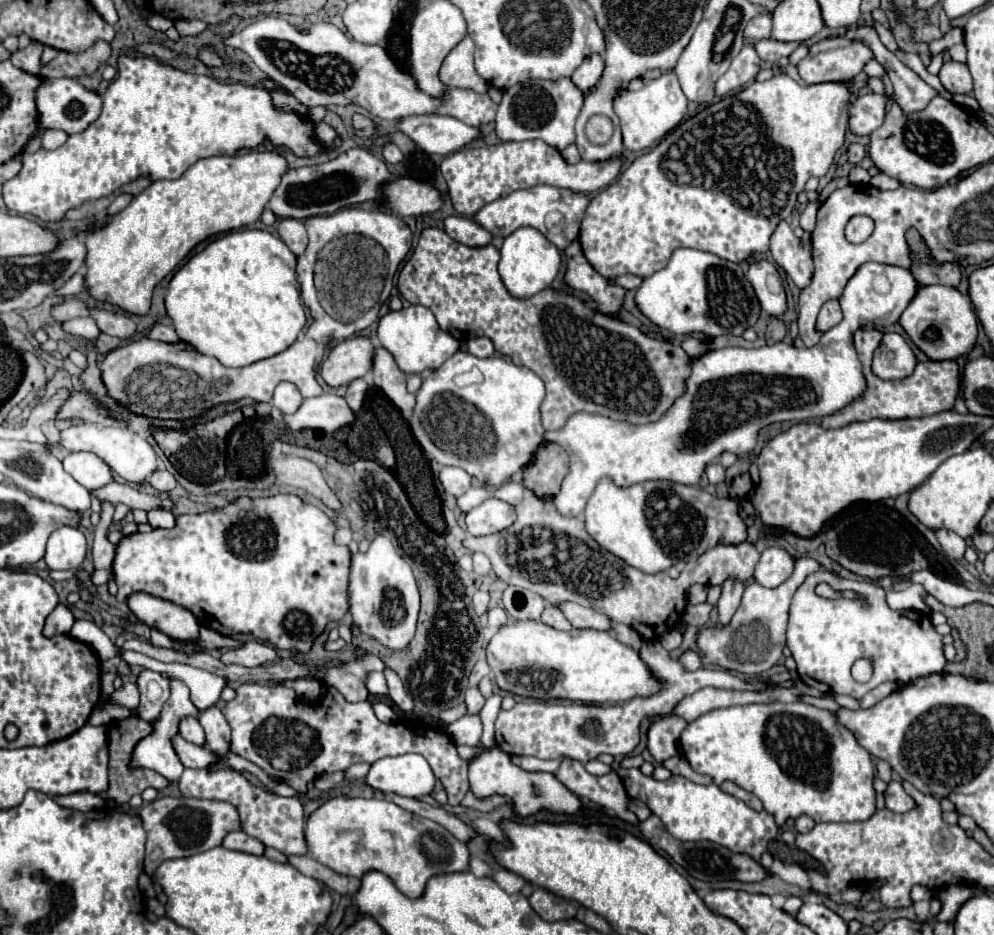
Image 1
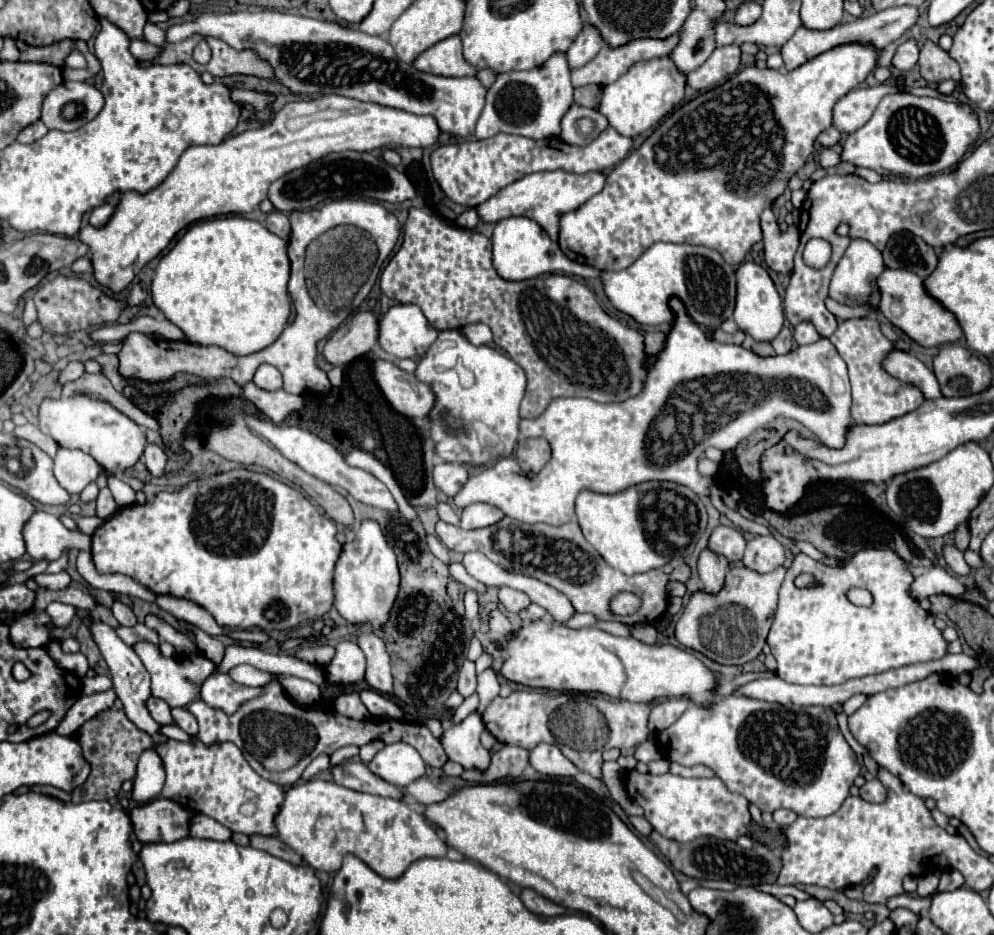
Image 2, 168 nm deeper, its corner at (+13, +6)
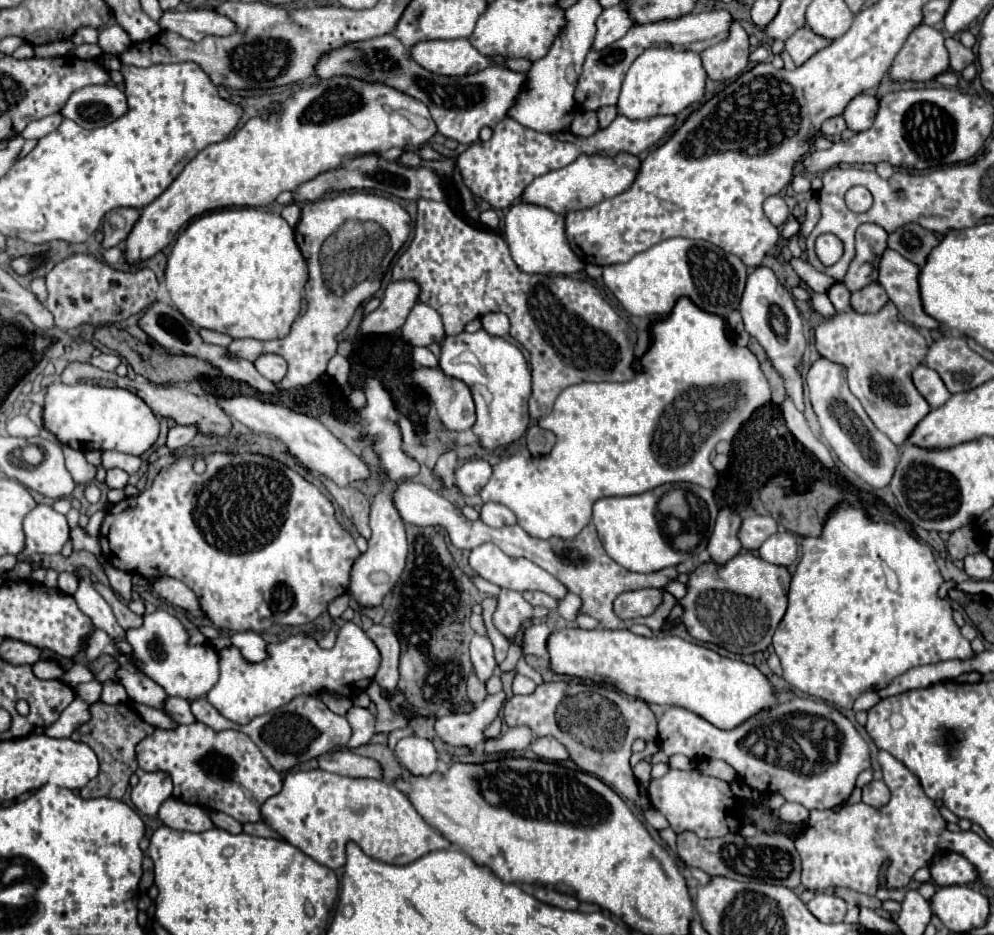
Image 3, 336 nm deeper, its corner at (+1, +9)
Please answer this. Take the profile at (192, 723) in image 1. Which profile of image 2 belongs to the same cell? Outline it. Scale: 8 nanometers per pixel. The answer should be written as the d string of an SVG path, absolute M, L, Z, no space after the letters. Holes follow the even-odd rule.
M150 695L148 701L146 701L146 709L148 709L148 713L152 715L152 719L154 719L156 723L160 723L160 725L168 725L168 723L172 723L170 707L168 707L166 701L156 699L156 697Z

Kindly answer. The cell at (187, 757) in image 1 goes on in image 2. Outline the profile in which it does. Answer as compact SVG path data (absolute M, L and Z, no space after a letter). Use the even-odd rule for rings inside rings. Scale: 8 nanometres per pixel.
M88 615L88 621L92 623L92 625L90 625L92 639L96 641L100 653L102 653L102 657L104 657L108 669L110 669L112 683L114 683L114 691L116 691L116 695L118 695L118 697L122 699L122 703L124 703L124 713L128 715L128 719L130 719L136 727L140 727L142 731L146 731L146 733L154 739L154 743L166 741L166 737L158 733L160 725L150 717L148 709L146 709L146 705L144 705L146 699L150 697L150 677L148 677L148 671L144 669L140 657L134 653L134 649L132 649L130 645L126 645L126 643L116 635L116 631L114 631L110 625L94 621L92 615Z

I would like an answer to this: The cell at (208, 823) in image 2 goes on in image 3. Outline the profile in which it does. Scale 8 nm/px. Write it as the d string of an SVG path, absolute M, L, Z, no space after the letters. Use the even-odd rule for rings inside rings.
M168 798L162 806L158 816L162 818L162 822L170 828L176 830L186 830L186 832L206 832L216 828L210 814L200 808L200 806L192 806L186 802L180 802L176 798Z

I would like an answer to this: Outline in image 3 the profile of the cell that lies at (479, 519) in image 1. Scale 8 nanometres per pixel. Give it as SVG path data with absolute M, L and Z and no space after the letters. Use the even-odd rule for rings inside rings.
M486 502L480 508L480 520L492 528L502 528L508 524L516 524L516 516L512 514L512 510L504 504L498 502Z

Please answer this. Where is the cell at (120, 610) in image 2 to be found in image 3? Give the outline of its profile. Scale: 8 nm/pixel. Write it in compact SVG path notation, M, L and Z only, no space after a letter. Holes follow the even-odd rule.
M108 562L104 564L104 570L106 570L106 576L108 576L108 580L110 580L112 590L114 590L120 598L124 598L126 602L130 602L130 600L132 600L132 576L130 576L128 572L124 572L124 570L116 570L116 568L110 566Z

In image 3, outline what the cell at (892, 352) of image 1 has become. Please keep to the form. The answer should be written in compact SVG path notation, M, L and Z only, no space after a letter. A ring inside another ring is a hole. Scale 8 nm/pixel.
M920 364L914 372L912 372L912 380L918 388L918 392L926 398L926 402L936 408L936 406L942 406L948 398L950 398L950 392L948 388L944 386L942 378L936 374L936 370L928 368L926 364Z

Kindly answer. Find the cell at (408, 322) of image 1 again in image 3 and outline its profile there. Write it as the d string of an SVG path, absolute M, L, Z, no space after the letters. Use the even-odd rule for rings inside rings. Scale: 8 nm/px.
M416 302L402 326L402 340L410 346L430 346L434 342L440 344L444 336L440 314L428 304Z

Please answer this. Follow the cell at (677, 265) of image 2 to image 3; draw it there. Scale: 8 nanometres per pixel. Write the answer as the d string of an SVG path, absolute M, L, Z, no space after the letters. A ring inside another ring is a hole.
M668 238L650 250L636 254L626 264L604 266L602 280L620 300L624 310L634 316L668 316L678 298L686 296L698 308L726 318L740 306L746 276L746 266L738 256L724 252L706 240Z

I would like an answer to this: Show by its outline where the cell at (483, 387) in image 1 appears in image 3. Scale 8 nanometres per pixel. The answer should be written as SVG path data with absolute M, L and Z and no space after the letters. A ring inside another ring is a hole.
M484 330L474 334L460 332L446 336L440 352L440 368L446 376L458 378L470 386L476 404L476 422L472 432L486 450L508 446L528 430L528 398L532 394L532 376L528 362L518 346L504 338L490 336Z

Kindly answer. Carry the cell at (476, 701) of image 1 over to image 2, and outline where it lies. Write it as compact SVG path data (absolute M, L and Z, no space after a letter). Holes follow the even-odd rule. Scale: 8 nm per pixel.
M468 659L464 661L464 665L460 669L460 675L458 675L458 691L464 697L470 697L476 691L476 667Z

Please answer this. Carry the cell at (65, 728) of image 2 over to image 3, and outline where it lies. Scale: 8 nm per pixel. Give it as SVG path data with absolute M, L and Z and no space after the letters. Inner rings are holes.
M74 698L74 702L60 714L58 722L48 726L44 732L52 738L70 738L76 728L86 724L90 720L90 704L86 704L80 698Z

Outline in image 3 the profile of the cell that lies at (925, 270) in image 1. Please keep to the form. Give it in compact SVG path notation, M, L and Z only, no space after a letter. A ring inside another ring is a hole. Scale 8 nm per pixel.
M906 224L888 236L888 248L896 250L916 266L924 266L928 254L940 244L938 236L918 224Z

